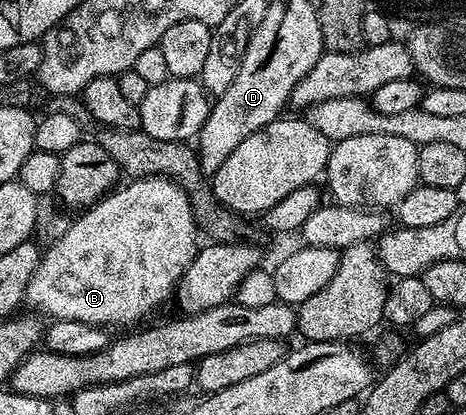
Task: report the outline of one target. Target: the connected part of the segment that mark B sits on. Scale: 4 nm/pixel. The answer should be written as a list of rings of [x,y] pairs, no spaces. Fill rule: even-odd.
[[[153,175],[149,179],[134,179],[126,182],[124,185],[118,186],[109,192],[104,199],[94,203],[92,207],[80,212],[70,222],[67,233],[63,233],[63,237],[59,237],[59,241],[48,244],[47,250],[41,256],[41,264],[35,269],[35,273],[31,277],[31,281],[25,290],[24,302],[30,303],[34,312],[40,313],[45,317],[53,319],[70,319],[71,321],[83,321],[84,323],[94,323],[96,327],[108,328],[109,323],[114,323],[117,327],[128,328],[130,325],[137,325],[144,315],[149,315],[153,311],[153,307],[161,307],[165,302],[174,298],[177,290],[177,284],[184,277],[186,269],[189,268],[193,261],[193,256],[198,250],[199,228],[193,217],[193,204],[191,195],[186,188],[180,183],[174,183],[171,179],[164,179],[161,175]]]

